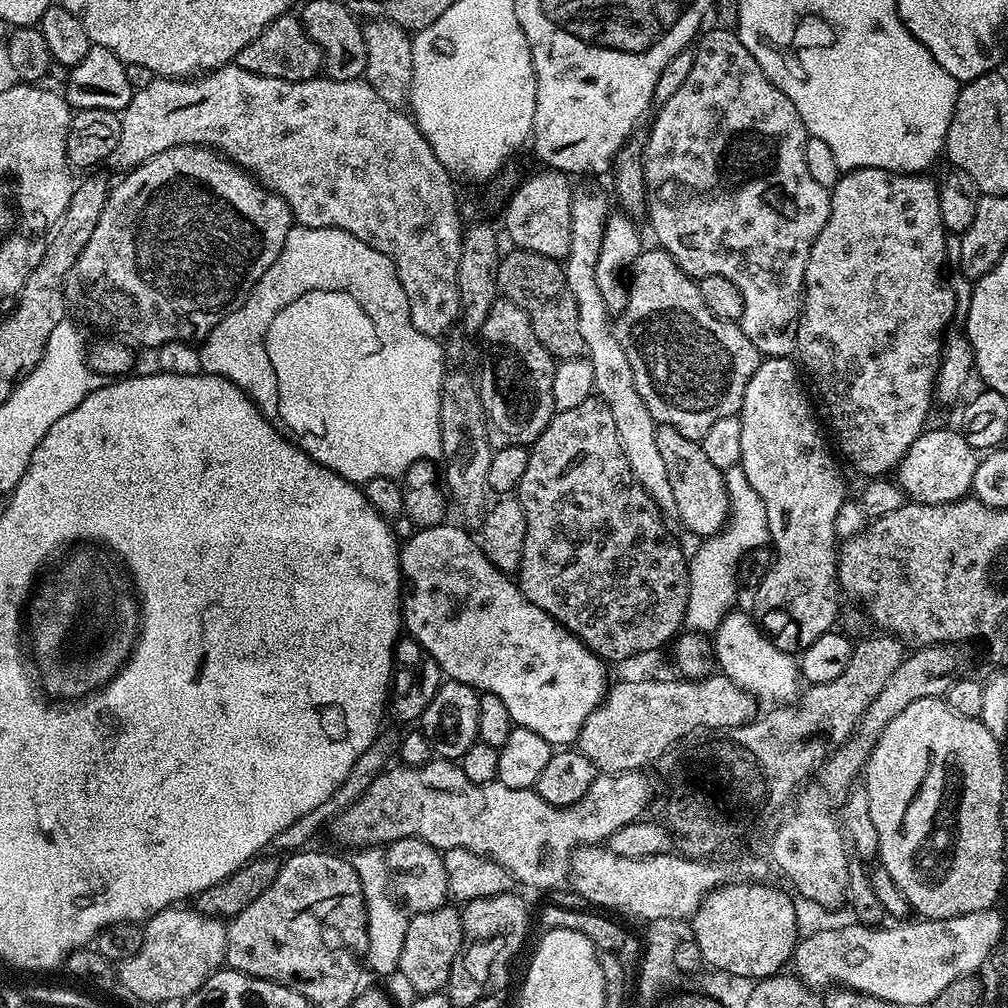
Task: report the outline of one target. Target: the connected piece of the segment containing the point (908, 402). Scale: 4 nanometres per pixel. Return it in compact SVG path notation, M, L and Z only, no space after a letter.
M854 168L845 171L840 181L831 188L832 205L830 218L818 234L814 246L810 246L810 258L806 262L804 275L804 307L796 321L796 352L803 371L812 375L820 396L824 399L824 408L828 411L828 420L832 423L832 432L836 435L839 455L849 460L864 478L880 478L899 465L901 458L910 450L912 443L925 431L924 419L928 416L928 407L934 404L936 374L940 369L942 337L948 323L953 323L956 315L956 296L946 279L946 261L950 247L949 237L942 222L942 210L938 210L938 184L935 179L927 180L924 174L891 172L881 168Z

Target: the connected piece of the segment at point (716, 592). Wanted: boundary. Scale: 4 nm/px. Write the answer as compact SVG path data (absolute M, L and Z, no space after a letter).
M740 464L732 465L724 472L729 501L729 518L725 528L707 537L690 558L685 625L701 634L712 634L720 625L725 614L731 611L738 589L736 569L740 559L751 549L769 543L769 524L766 518L765 503L746 478Z

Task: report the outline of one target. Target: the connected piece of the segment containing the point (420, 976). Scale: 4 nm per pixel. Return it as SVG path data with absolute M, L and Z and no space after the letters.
M445 906L429 913L413 915L408 922L406 942L402 942L399 975L413 988L413 993L439 992L450 978L460 948L464 944L462 912L459 907Z

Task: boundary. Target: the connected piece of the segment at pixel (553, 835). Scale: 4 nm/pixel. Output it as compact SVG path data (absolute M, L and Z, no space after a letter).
M433 758L428 763L423 764L421 768L410 768L407 766L392 766L381 772L378 778L374 778L374 782L370 782L370 786L366 790L366 794L362 794L360 800L354 801L350 807L341 812L335 820L331 821L332 836L340 844L345 844L348 850L359 850L361 848L370 848L373 846L389 846L398 839L420 839L424 843L428 843L430 847L437 850L447 850L449 848L461 848L462 850L470 850L479 856L485 856L487 860L498 862L498 866L502 866L512 875L513 881L517 885L525 884L528 888L556 888L560 883L567 881L570 876L570 865L572 862L572 853L581 846L600 846L609 838L610 834L614 834L614 830L618 830L622 826L632 823L633 820L641 819L645 815L644 807L648 804L648 799L652 796L652 784L644 777L643 771L635 772L617 772L615 774L597 775L596 781L590 786L590 790L586 790L586 794L582 794L582 798L578 798L578 802L574 802L569 808L555 808L553 804L547 804L536 792L535 788L511 788L494 779L485 784L475 784L470 782L470 778L466 778L466 774L462 771L459 763L443 758Z

